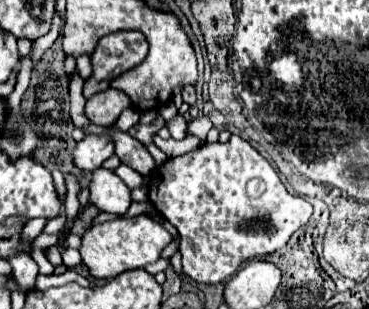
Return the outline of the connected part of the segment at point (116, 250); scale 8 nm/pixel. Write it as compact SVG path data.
M149 216L115 218L103 224L95 224L85 230L83 246L79 248L83 264L89 268L93 278L115 278L125 270L143 268L145 264L157 262L161 250L171 242L171 234Z

